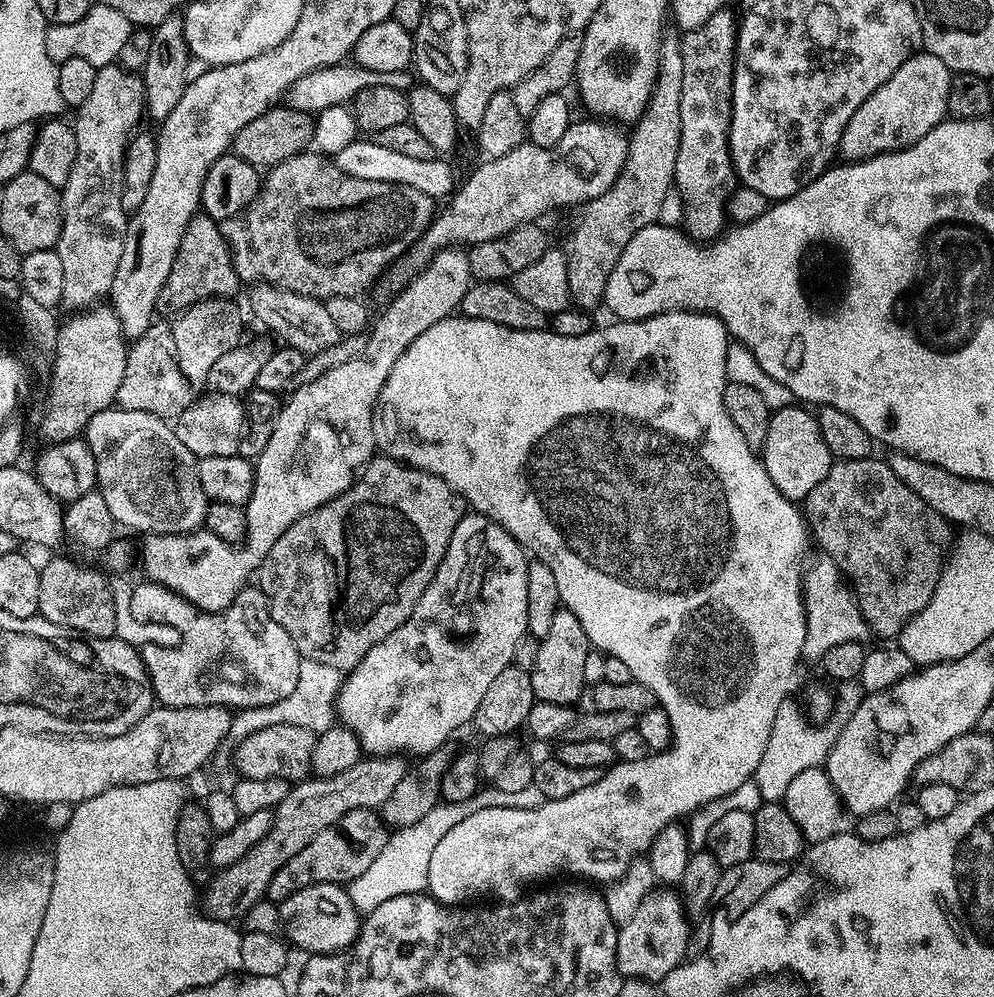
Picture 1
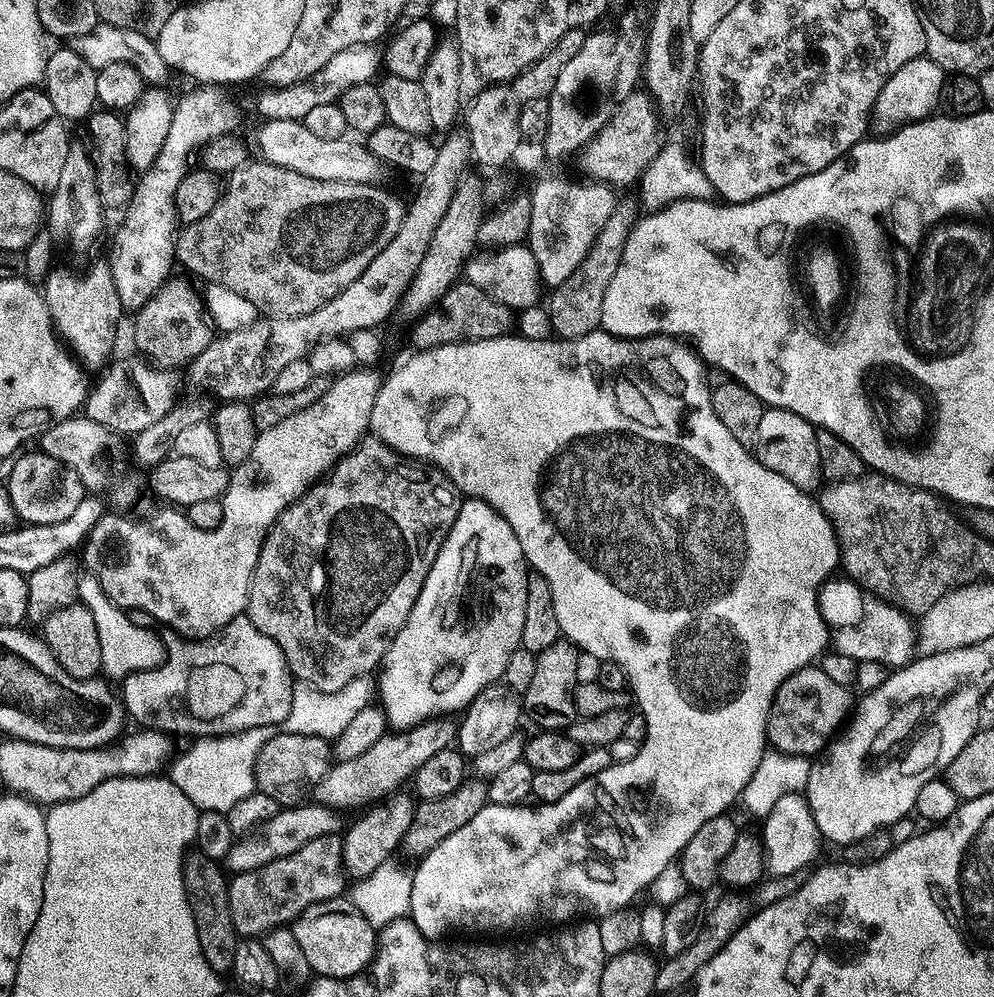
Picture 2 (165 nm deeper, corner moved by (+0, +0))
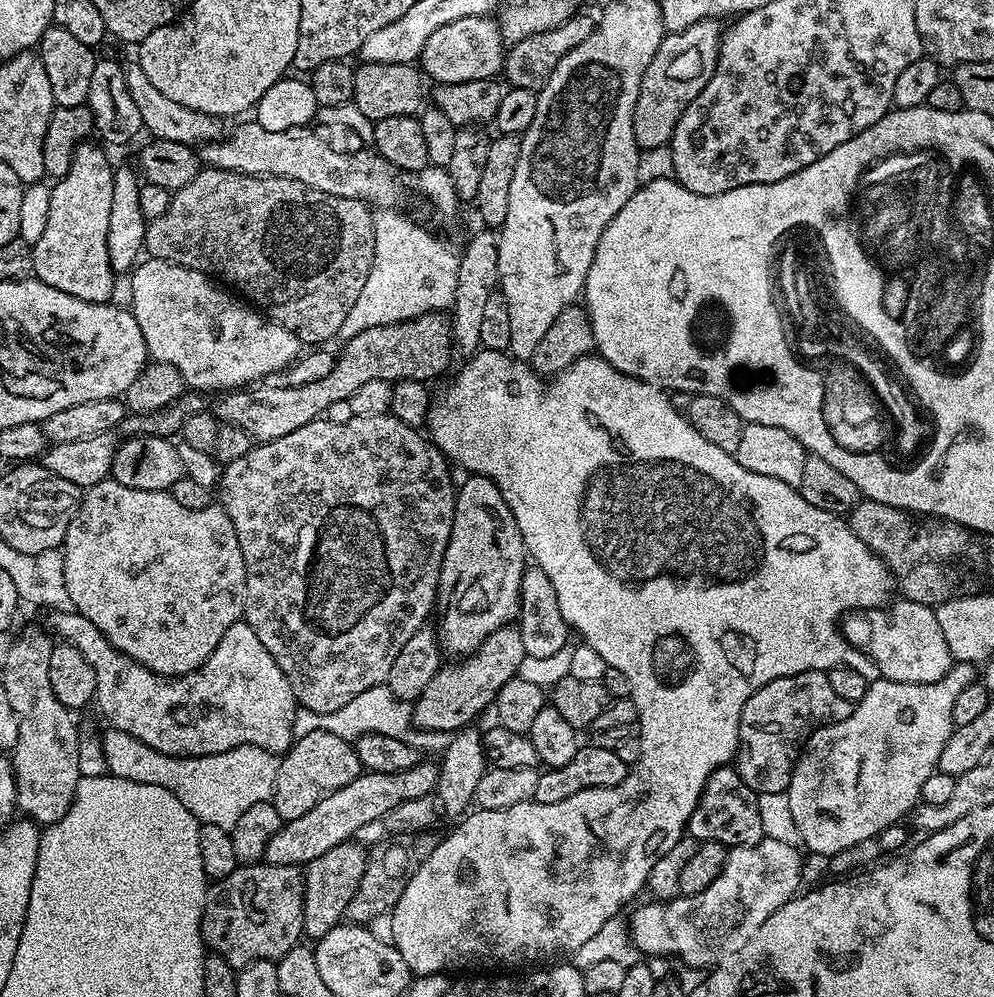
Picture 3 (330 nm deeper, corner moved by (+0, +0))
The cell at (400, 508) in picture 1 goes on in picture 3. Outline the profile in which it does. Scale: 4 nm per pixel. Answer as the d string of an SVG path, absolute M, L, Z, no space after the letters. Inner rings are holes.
M352 414L349 417L348 421L329 418L312 420L294 430L294 434L286 434L286 438L257 443L242 458L223 465L218 485L219 503L228 517L236 522L236 533L244 555L244 565L247 566L244 622L251 626L262 646L270 650L278 666L282 666L296 695L297 705L312 712L342 710L342 706L346 706L346 702L354 702L362 690L370 690L370 686L387 681L390 666L394 666L394 658L402 654L402 646L414 638L419 628L425 627L427 620L424 619L431 612L433 615L440 587L440 567L450 542L456 509L458 488L455 483L452 485L452 476L448 473L449 461L431 439L423 435L420 437L417 429L391 414Z

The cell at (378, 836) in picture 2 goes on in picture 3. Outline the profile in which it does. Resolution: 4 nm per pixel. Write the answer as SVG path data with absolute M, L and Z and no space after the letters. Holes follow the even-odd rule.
M355 842L339 844L334 850L326 850L322 858L314 858L314 862L306 865L304 882L304 936L309 941L321 940L330 930L345 919L351 900L359 890L370 859L365 845Z

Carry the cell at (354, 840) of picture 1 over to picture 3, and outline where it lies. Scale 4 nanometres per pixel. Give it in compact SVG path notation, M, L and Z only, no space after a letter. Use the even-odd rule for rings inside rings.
M257 862L237 866L225 880L215 881L209 887L204 907L204 943L213 953L224 957L230 967L237 970L255 960L278 961L291 948L297 947L304 936L304 882L300 868L274 866Z

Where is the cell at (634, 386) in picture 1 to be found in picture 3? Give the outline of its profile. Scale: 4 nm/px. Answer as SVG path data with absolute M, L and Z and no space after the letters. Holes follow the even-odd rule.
M480 350L463 363L456 377L437 396L435 393L431 397L427 435L453 465L461 464L465 473L485 476L498 486L502 498L506 498L506 506L510 506L510 514L514 514L514 522L518 522L531 563L546 570L546 578L550 578L554 594L558 594L558 607L569 629L575 635L577 632L583 643L594 646L594 650L606 658L609 668L626 674L640 728L640 761L629 771L626 779L618 782L618 786L578 790L578 794L570 794L570 798L562 798L562 802L553 804L539 804L533 798L502 810L481 808L469 811L463 817L465 820L445 840L443 838L437 843L430 858L408 880L401 900L390 914L395 946L416 976L448 974L453 971L451 968L464 968L467 964L481 964L484 968L491 964L505 964L508 968L524 963L540 966L567 957L585 945L606 922L619 917L620 911L640 891L645 891L656 863L685 839L688 819L694 814L708 779L719 768L733 763L740 746L742 706L746 706L748 699L762 690L766 682L803 672L828 673L832 668L849 668L870 682L881 679L876 663L867 651L860 649L859 652L840 633L840 619L848 611L856 612L859 608L883 609L894 596L892 573L871 552L866 542L854 534L843 515L810 506L800 491L786 482L778 482L778 478L766 478L766 474L746 470L733 453L722 450L722 446L714 446L714 442L707 440L689 422L681 409L679 412L671 400L673 397L661 385L647 384L639 376L624 375L599 354L580 356L567 370L556 373L547 382L541 379L531 363L513 359L507 351Z

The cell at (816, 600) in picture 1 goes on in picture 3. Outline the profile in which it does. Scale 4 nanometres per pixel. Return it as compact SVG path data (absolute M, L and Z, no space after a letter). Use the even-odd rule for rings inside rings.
M900 598L887 612L888 616L880 616L873 622L872 637L866 645L881 677L911 684L933 684L941 680L951 670L954 661L950 646L946 646L946 638L942 635L942 626L938 626L935 607Z

